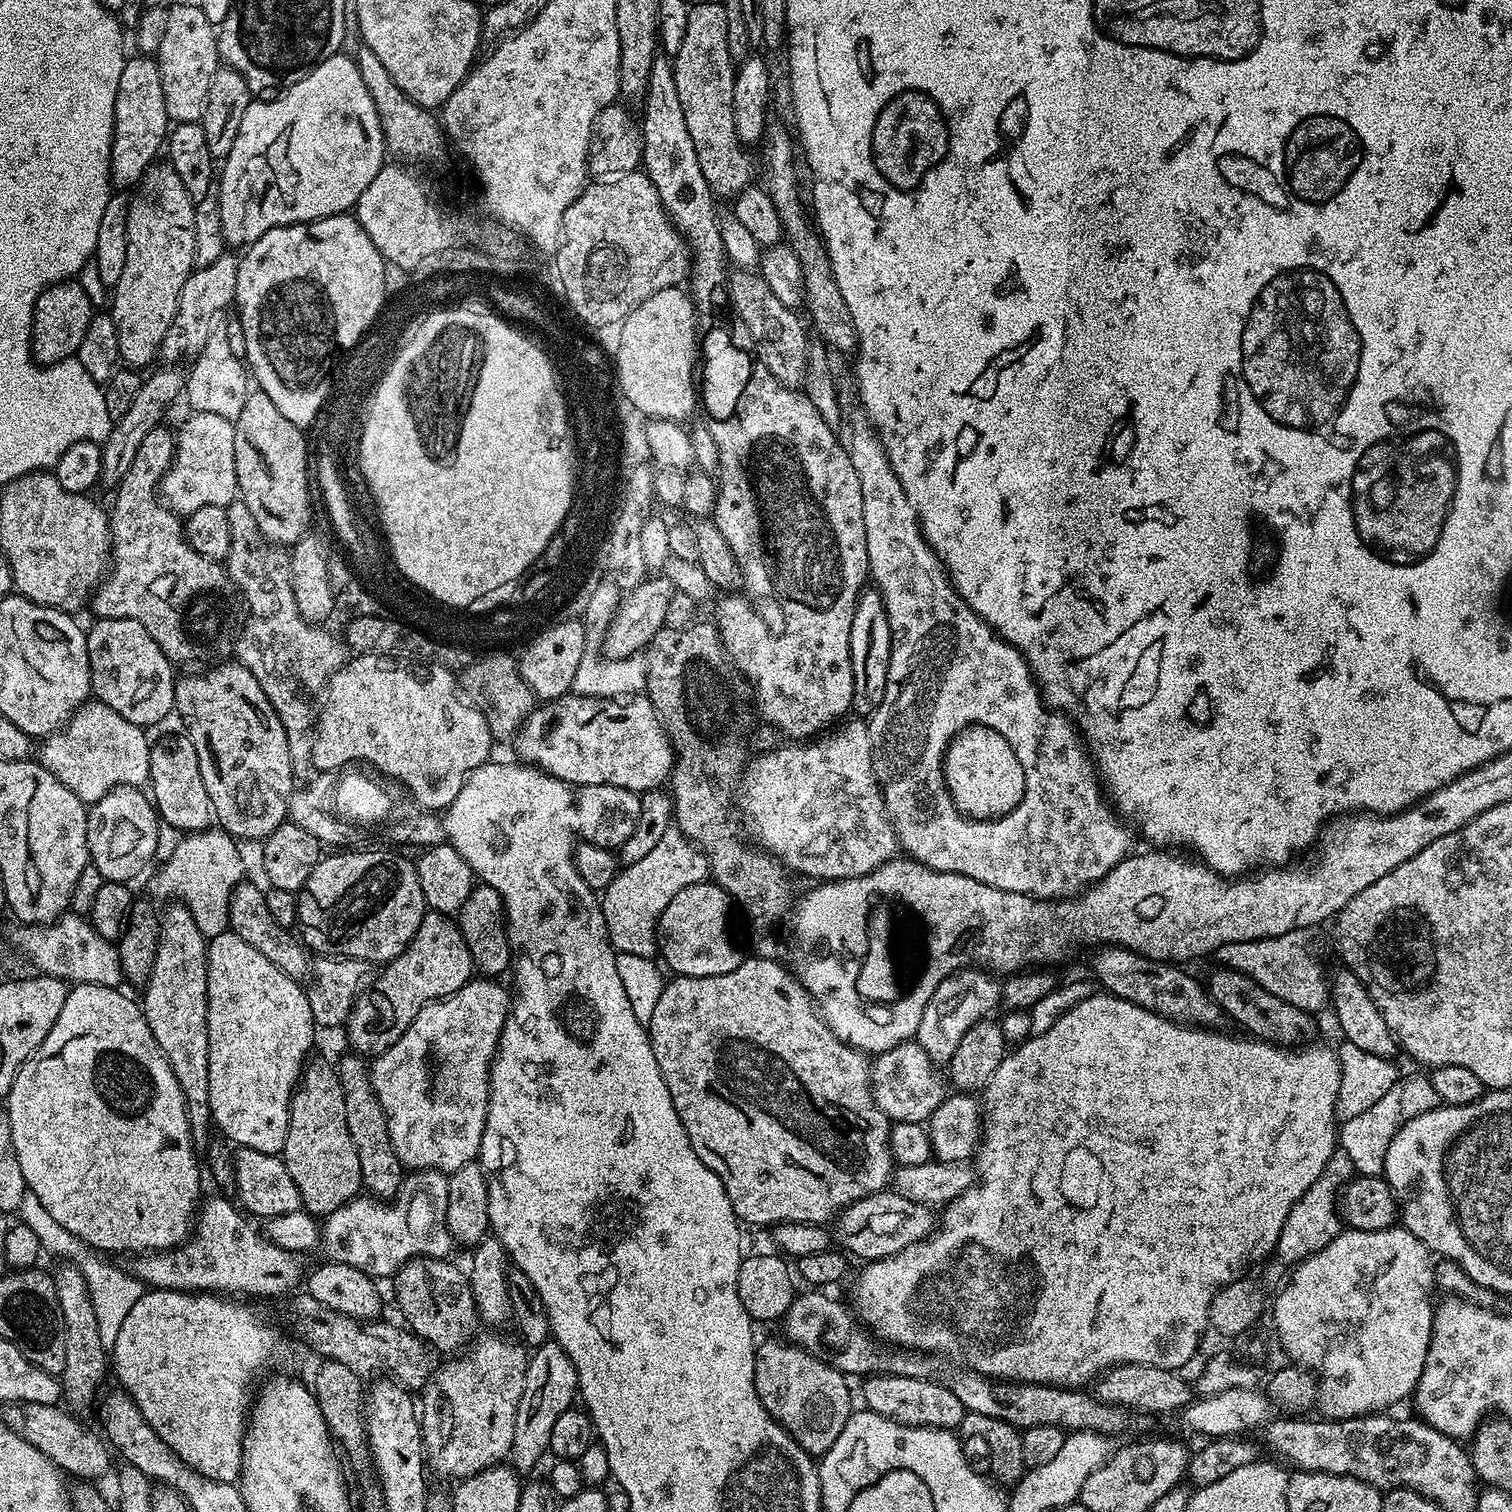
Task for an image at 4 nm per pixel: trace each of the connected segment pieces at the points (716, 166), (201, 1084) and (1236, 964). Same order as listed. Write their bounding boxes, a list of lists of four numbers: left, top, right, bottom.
[[672,3,756,198],[142,902,212,1146],[1214,930,1330,1014]]

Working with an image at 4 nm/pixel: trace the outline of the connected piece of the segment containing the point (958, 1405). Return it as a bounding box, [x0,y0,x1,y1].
[863,1374,966,1431]

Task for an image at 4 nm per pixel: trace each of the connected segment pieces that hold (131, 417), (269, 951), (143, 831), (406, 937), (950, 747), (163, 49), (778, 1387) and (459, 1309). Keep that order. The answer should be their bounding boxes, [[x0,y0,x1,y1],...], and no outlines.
[[99,366,186,490],[228,883,310,981],[88,788,161,882],[296,850,426,966],[846,427,1132,900],[154,3,222,124],[754,1338,854,1458],[394,1258,482,1353]]

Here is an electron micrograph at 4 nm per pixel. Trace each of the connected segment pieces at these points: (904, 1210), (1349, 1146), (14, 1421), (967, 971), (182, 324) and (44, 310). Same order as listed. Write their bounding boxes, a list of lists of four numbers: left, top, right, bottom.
[[830,1190,934,1262],[1338,1076,1441,1176],[2,1404,113,1482],[914,966,1002,1066],[160,254,239,362],[32,282,94,366]]

